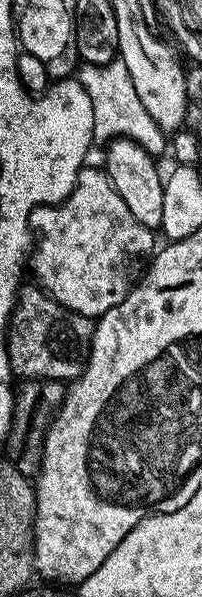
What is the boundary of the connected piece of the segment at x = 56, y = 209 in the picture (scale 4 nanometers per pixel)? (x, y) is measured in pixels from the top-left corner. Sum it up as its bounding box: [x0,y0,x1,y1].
[30,166,156,317]

